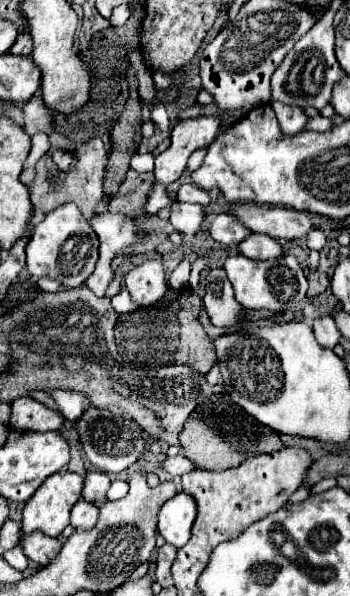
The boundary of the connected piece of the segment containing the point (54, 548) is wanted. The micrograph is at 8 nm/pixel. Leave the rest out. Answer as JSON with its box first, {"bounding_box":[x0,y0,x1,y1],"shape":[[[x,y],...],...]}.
{"bounding_box":[22,533,62,567],"shape":[[[32,533],[22,537],[22,549],[28,559],[38,563],[40,567],[50,565],[50,561],[60,553],[62,543],[58,539],[52,539],[44,533]]]}

